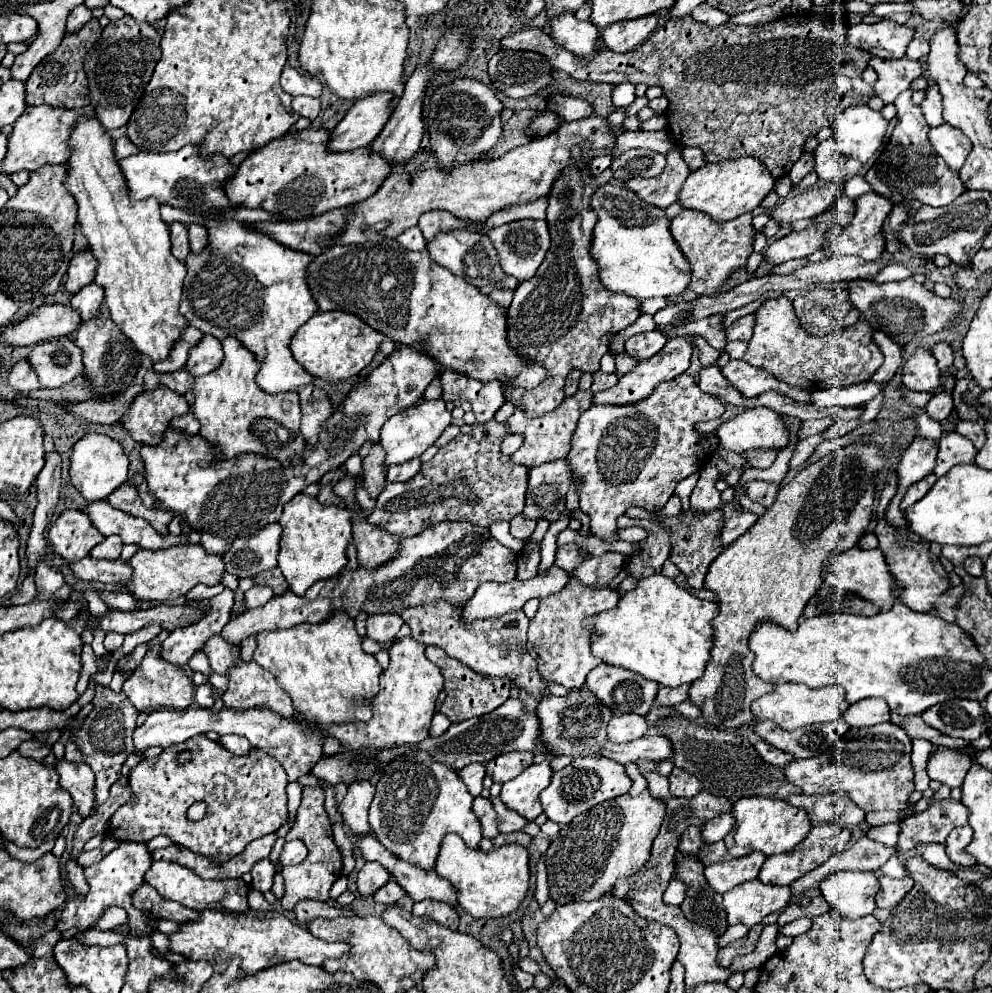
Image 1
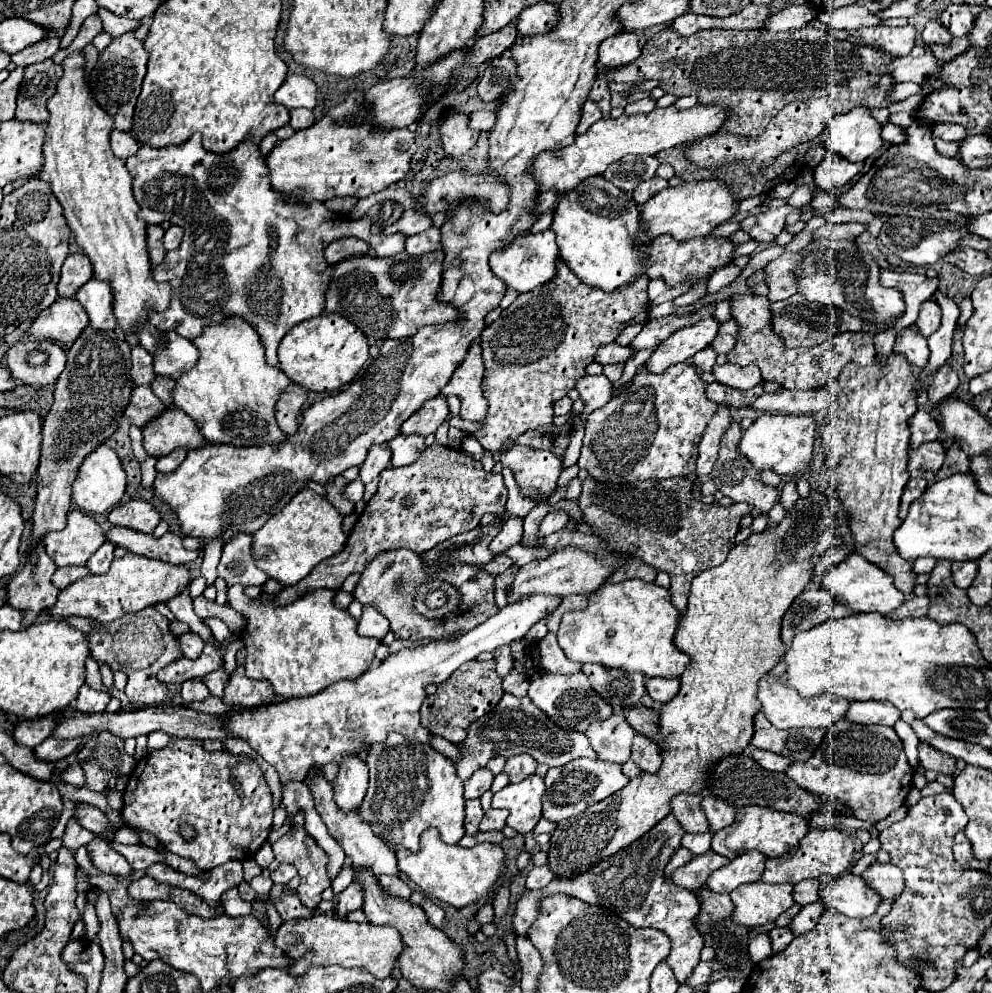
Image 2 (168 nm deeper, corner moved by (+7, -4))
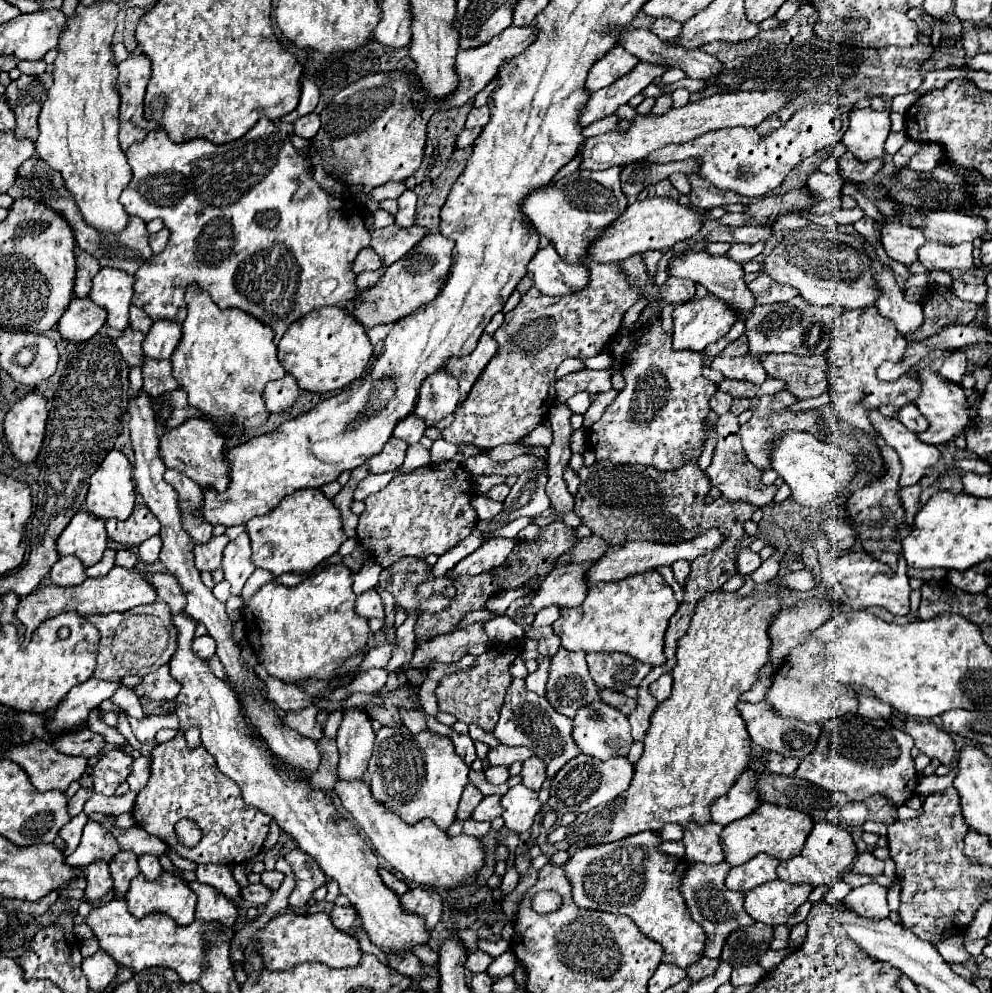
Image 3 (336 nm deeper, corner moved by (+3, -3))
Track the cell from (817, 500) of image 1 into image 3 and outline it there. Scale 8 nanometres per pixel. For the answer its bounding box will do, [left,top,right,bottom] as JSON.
[566,591,780,849]

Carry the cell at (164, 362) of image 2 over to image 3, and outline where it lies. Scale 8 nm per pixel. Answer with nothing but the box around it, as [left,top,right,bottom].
[142,319,182,359]

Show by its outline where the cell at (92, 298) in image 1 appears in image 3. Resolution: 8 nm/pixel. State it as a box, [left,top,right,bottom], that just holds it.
[90,267,134,331]

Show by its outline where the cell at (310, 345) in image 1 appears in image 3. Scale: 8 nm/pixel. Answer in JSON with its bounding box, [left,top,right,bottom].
[278,307,372,393]

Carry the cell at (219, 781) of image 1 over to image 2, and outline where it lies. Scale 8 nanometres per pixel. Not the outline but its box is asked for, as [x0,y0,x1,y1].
[120,738,272,870]

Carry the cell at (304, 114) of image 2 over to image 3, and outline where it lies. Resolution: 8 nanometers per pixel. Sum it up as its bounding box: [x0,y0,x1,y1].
[294,113,320,139]

